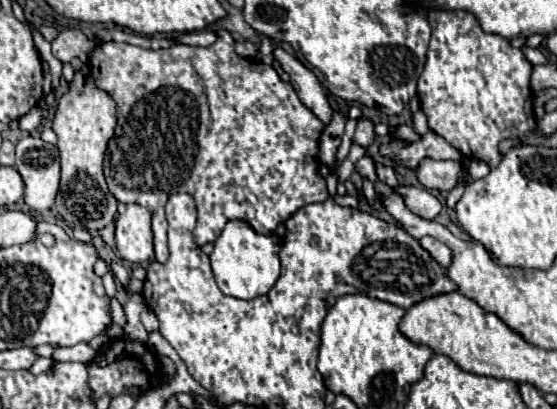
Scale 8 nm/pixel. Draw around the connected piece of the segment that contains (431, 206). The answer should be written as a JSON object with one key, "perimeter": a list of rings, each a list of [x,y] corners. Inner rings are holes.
{"perimeter":[[[398,185],[396,191],[404,197],[406,207],[408,207],[412,213],[424,217],[424,219],[434,219],[434,217],[440,213],[440,209],[442,209],[442,203],[440,203],[430,191],[426,191],[424,187]]]}

